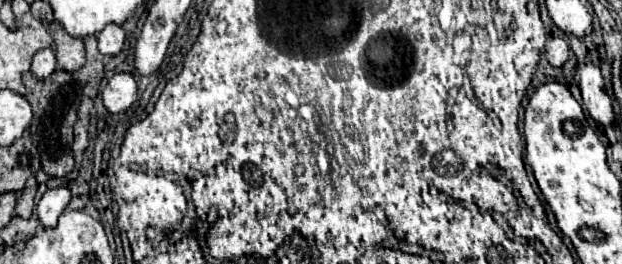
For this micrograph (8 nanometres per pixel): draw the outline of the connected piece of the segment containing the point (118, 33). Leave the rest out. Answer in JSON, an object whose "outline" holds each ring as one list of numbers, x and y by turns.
{"outline":[[111,23,111,25,107,25,107,27,99,33,97,41,99,41,99,51,101,51,103,55,115,57,115,55,119,55,121,49,123,49,125,31,123,31,123,27]]}

